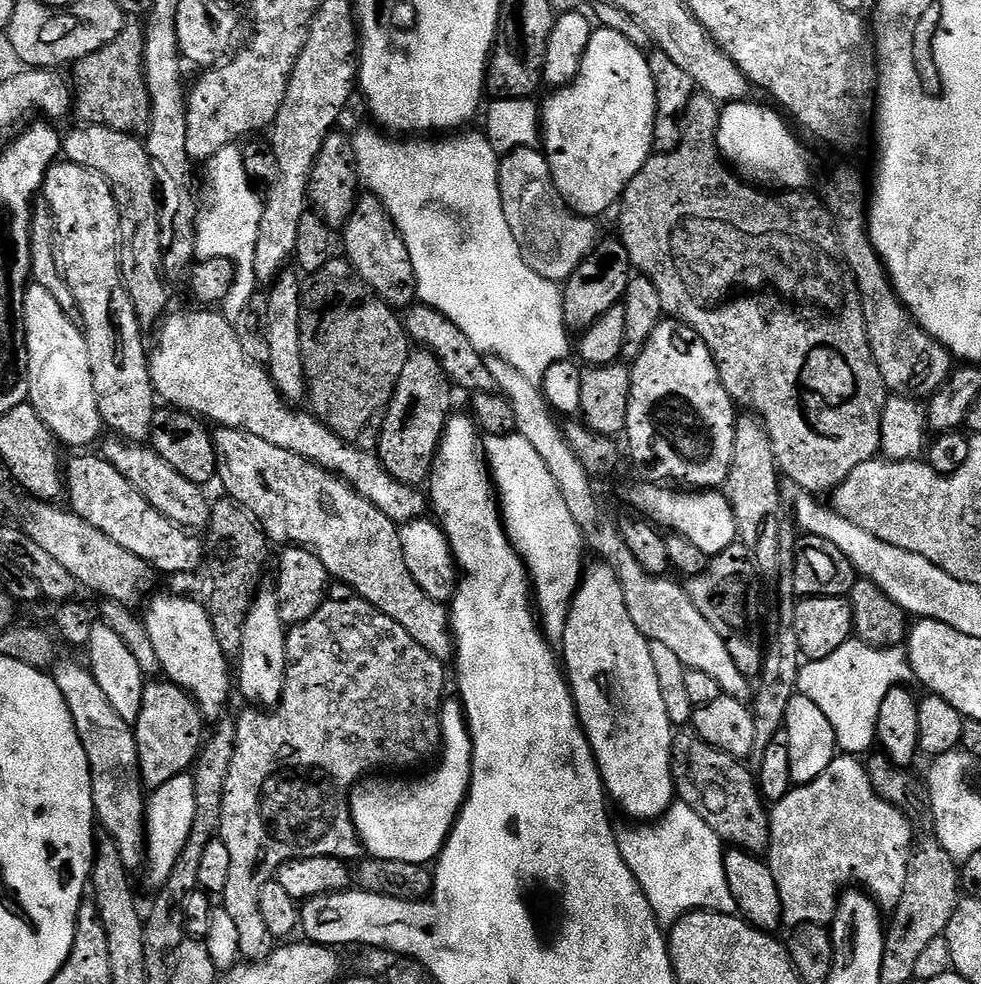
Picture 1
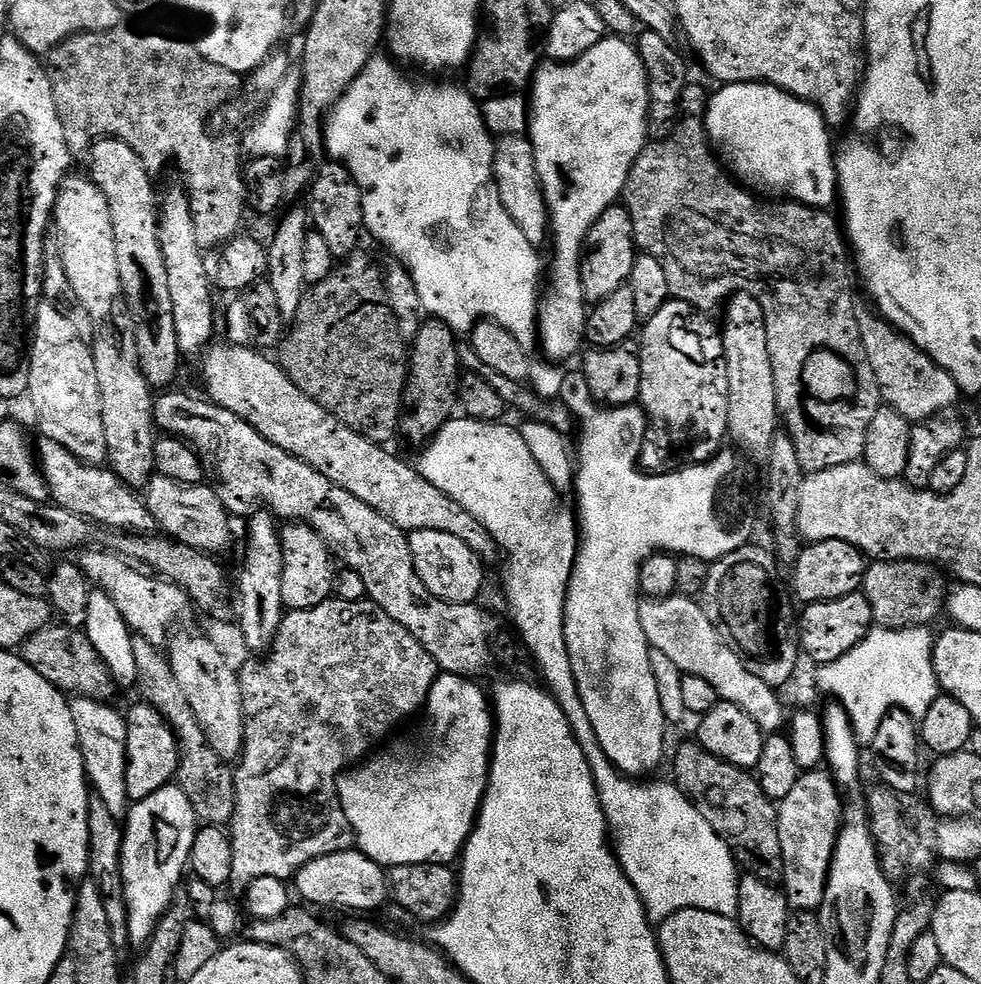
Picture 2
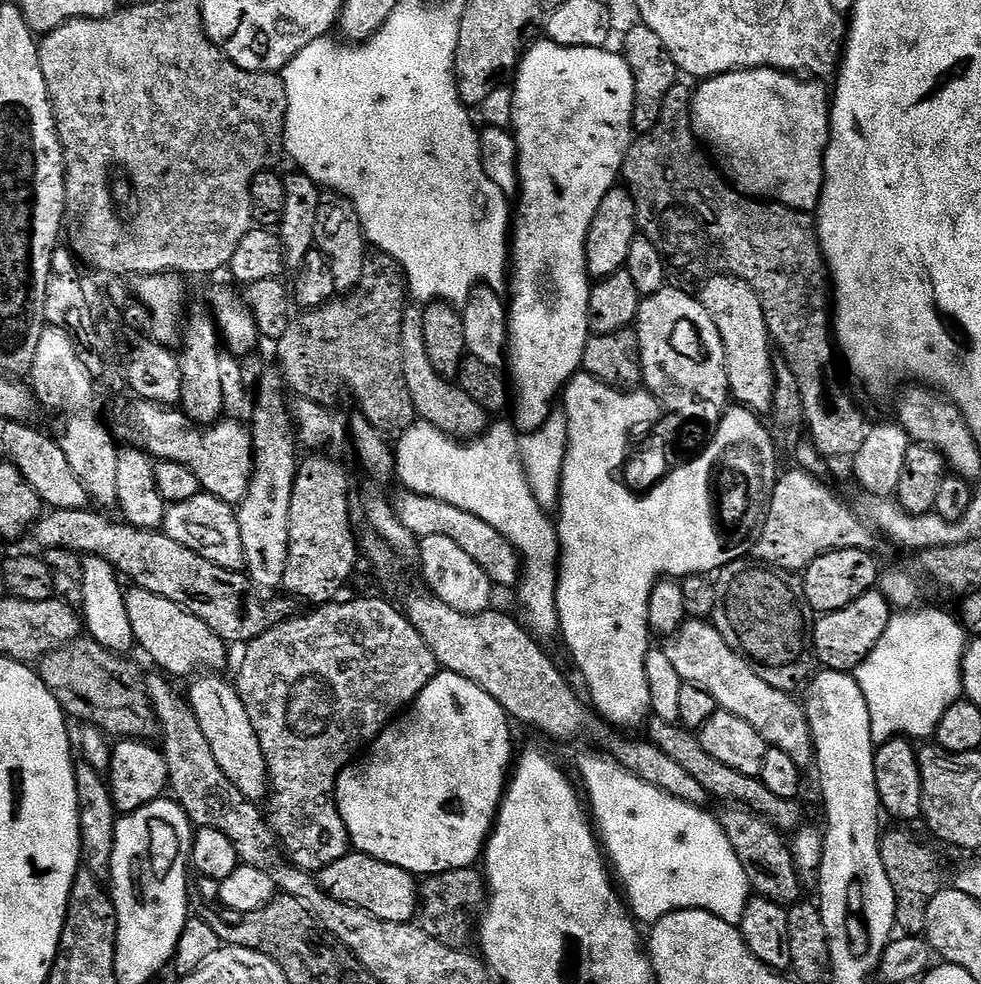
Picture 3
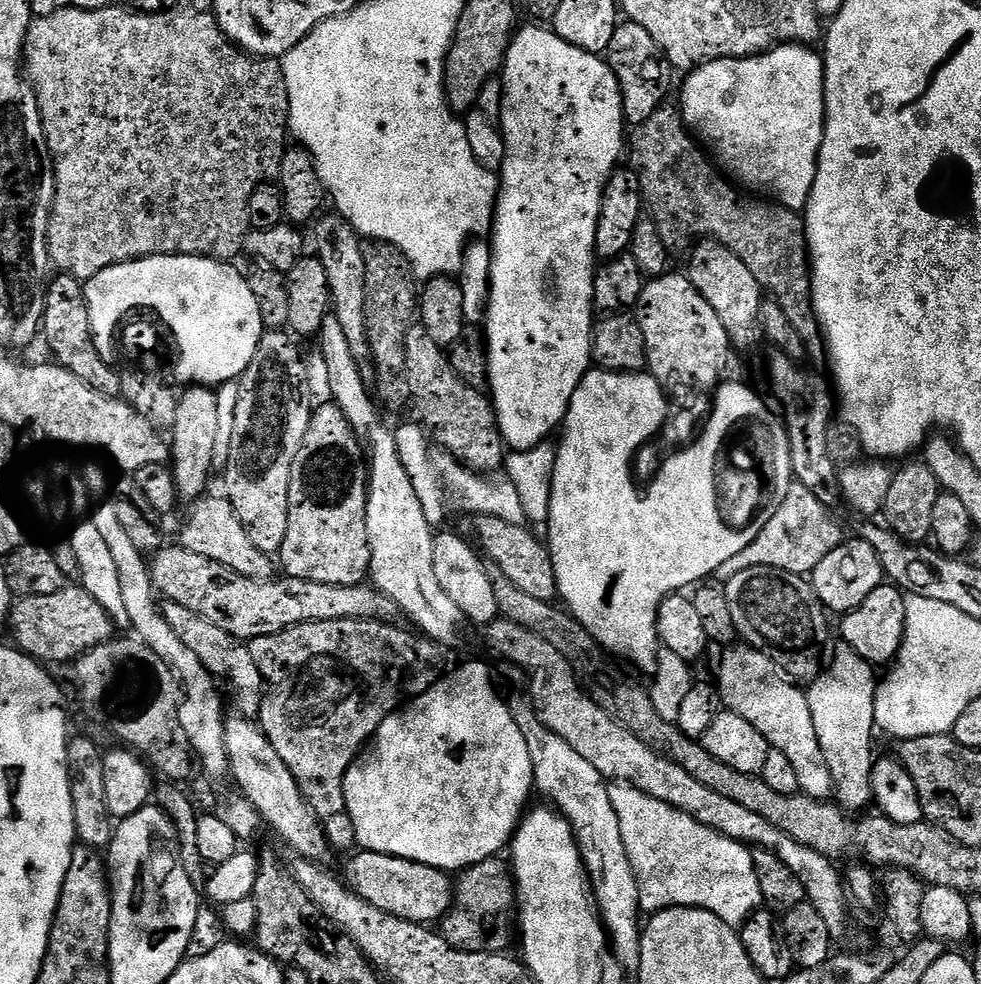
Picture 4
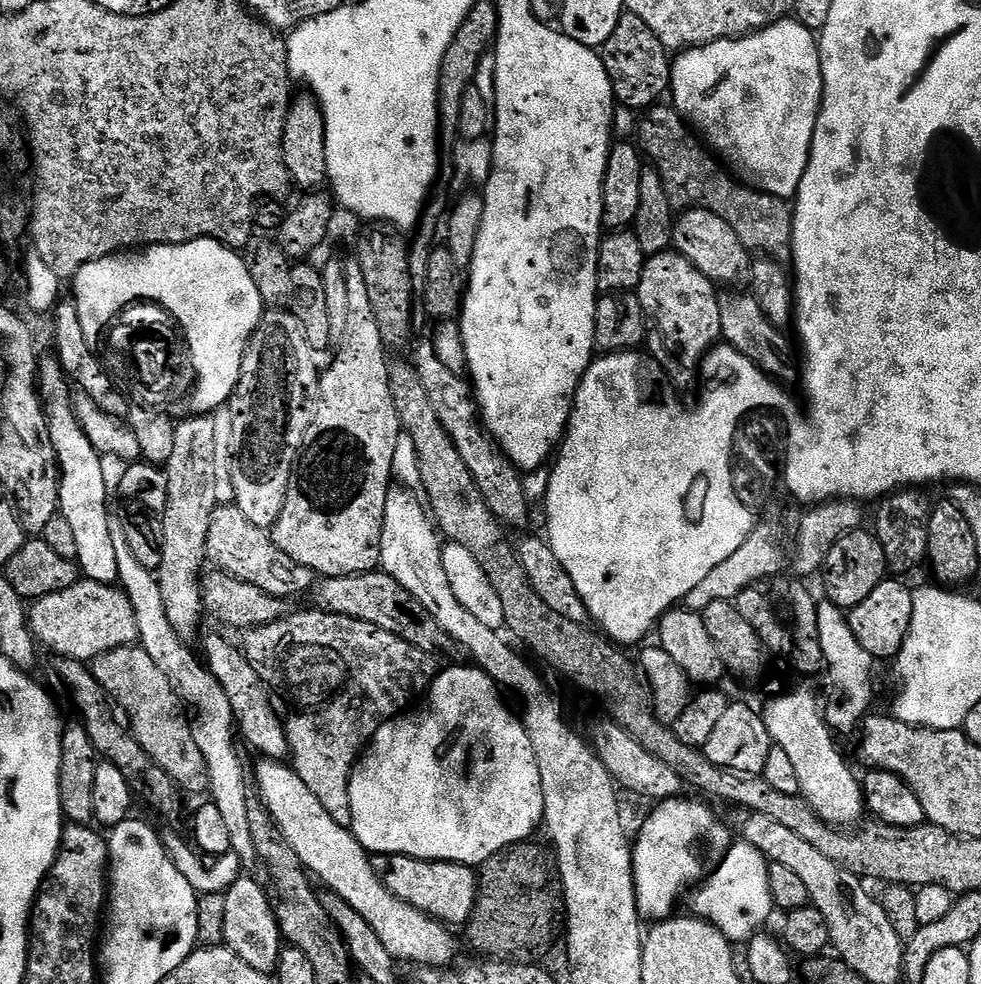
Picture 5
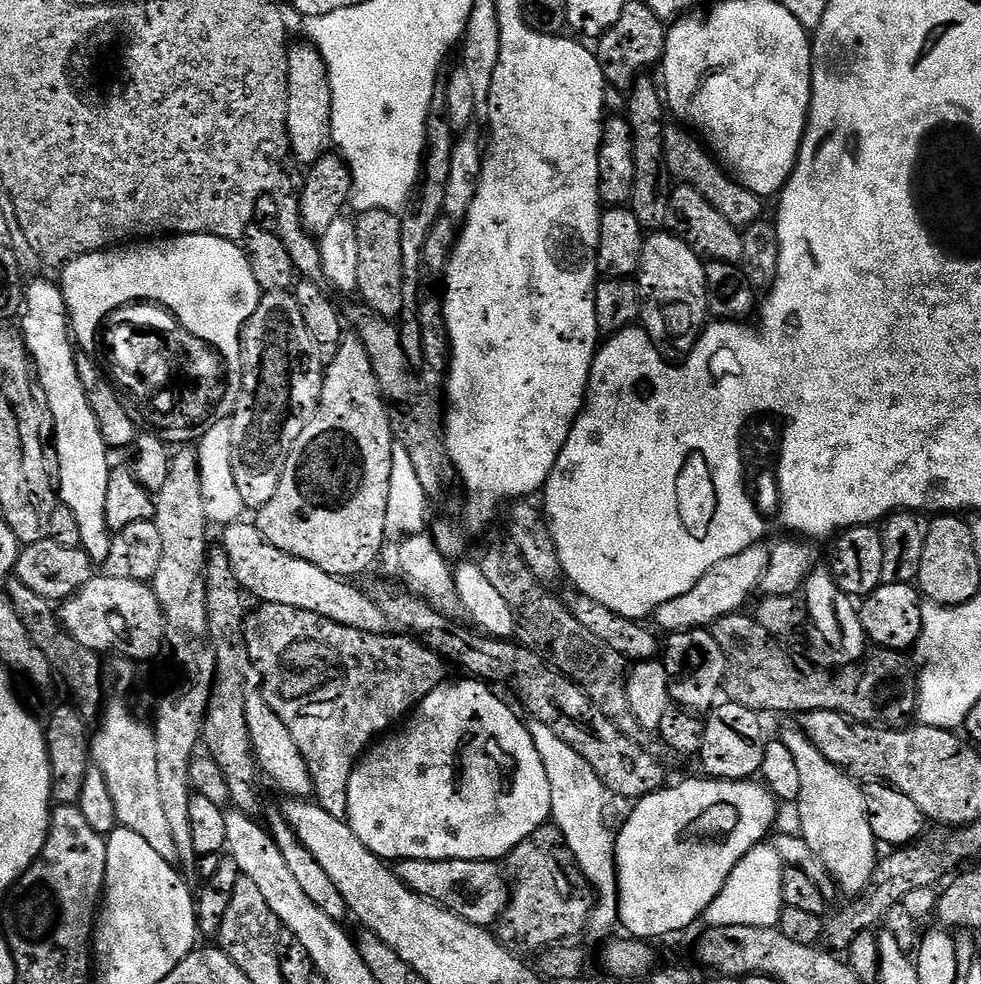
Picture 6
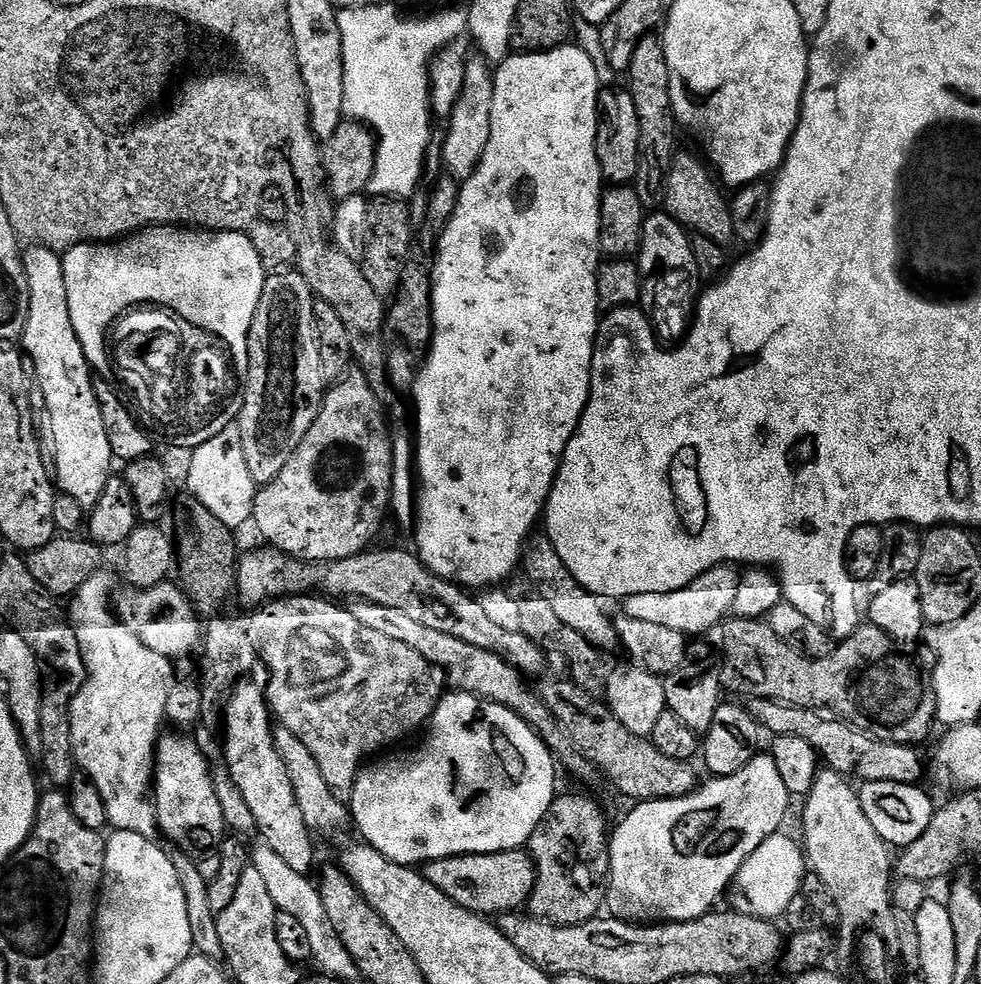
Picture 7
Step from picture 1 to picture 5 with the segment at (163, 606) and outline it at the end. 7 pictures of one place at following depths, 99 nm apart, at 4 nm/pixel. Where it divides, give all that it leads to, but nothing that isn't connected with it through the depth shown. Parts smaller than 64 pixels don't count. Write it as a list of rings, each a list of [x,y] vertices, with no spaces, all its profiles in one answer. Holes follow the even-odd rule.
[[[267,758],[259,762],[261,764],[256,768],[256,780],[260,783],[258,795],[270,810],[274,822],[278,822],[278,830],[282,830],[286,842],[290,842],[294,854],[298,854],[309,873],[315,879],[317,876],[327,891],[345,900],[354,910],[358,910],[358,914],[362,914],[362,918],[366,918],[366,922],[370,922],[370,930],[378,934],[382,946],[390,950],[397,962],[409,960],[412,964],[429,968],[451,965],[457,959],[453,929],[402,902],[402,898],[394,898],[394,894],[382,886],[378,874],[372,868],[369,853],[349,829],[338,826],[338,822],[326,814],[326,806],[314,798],[310,786],[298,778],[295,768]]]

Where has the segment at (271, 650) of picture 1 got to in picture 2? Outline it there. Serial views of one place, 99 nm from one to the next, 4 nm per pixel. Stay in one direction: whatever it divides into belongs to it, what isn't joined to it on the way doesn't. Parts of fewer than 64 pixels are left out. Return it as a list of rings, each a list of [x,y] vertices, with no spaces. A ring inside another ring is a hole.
[[[267,510],[257,511],[247,524],[248,545],[244,548],[244,565],[240,568],[240,636],[252,651],[249,653],[266,654],[286,615],[282,602],[281,529],[277,517]]]

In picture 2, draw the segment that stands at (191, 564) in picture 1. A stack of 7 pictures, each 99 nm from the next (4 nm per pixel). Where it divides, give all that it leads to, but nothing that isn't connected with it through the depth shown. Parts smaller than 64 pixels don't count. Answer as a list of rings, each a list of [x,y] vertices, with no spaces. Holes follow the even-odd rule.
[[[41,439],[39,443],[38,469],[51,503],[70,510],[70,514],[91,520],[105,530],[115,530],[121,534],[148,534],[151,533],[148,531],[156,528],[154,518],[143,499],[107,467],[83,464],[53,440]]]

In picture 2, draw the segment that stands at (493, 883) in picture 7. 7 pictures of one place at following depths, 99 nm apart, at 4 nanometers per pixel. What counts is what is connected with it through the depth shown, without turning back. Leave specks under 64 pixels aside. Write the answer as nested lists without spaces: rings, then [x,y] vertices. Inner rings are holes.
[[[349,850],[314,858],[294,877],[294,892],[320,908],[349,908],[352,914],[368,914],[389,903],[390,889],[385,865],[374,862],[366,853]]]

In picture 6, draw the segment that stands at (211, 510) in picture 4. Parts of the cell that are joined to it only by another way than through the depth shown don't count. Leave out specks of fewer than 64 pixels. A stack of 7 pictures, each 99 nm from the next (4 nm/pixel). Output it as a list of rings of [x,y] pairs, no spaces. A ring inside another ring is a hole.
[[[244,523],[229,524],[223,529],[222,547],[234,570],[234,578],[238,578],[241,589],[249,597],[257,596],[260,604],[294,606],[294,610],[306,610],[366,634],[382,636],[389,631],[388,616],[372,601],[365,589],[363,592],[347,579],[326,574],[326,570],[322,570],[322,566],[314,566],[314,562],[306,562],[278,550],[278,546],[266,542],[255,523]]]

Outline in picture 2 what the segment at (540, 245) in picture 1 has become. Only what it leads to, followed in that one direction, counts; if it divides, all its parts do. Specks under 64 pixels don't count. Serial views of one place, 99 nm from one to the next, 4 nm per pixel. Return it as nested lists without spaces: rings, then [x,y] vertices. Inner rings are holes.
[[[527,135],[502,136],[495,141],[496,149],[492,155],[492,177],[496,179],[498,194],[506,214],[514,218],[518,230],[534,245],[543,245],[550,236],[550,217],[544,201],[544,192],[540,188],[540,179],[536,170],[536,159],[532,142]]]

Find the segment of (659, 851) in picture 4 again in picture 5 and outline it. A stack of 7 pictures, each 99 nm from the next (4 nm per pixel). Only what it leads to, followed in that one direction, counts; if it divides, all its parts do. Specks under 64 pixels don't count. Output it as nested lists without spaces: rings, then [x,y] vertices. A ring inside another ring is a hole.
[[[743,842],[733,843],[723,859],[711,869],[707,879],[695,889],[697,892],[692,896],[691,911],[699,919],[714,925],[729,942],[751,940],[767,925],[764,923],[768,915],[774,912],[768,877],[769,863],[761,852],[754,850],[754,846]]]

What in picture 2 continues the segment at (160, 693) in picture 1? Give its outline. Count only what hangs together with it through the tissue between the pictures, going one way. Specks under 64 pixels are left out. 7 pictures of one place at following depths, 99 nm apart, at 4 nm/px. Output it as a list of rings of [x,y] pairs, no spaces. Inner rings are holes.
[[[136,702],[126,712],[126,794],[129,801],[150,798],[150,794],[173,783],[179,765],[178,745],[164,719],[149,704]]]

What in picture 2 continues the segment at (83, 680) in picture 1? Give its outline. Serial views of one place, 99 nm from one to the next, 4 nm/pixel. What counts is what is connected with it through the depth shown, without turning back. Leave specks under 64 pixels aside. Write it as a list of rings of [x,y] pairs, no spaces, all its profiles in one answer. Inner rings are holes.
[[[73,699],[70,714],[78,730],[84,775],[88,777],[95,799],[106,802],[106,810],[120,818],[127,813],[130,801],[126,794],[126,720],[115,712],[109,703],[99,700]]]

